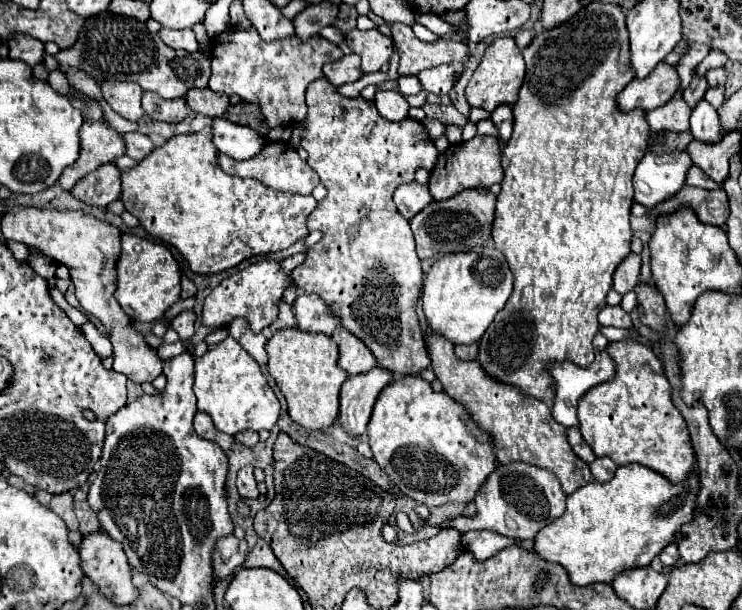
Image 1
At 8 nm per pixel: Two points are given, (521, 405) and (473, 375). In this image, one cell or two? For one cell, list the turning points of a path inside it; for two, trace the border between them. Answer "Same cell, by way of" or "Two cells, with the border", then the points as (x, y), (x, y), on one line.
Same cell, by way of (517, 401), (495, 401)

